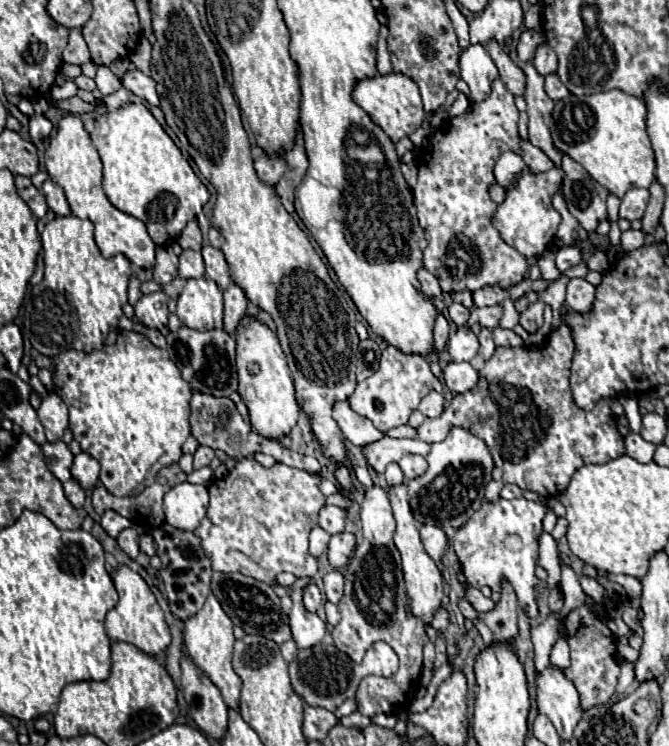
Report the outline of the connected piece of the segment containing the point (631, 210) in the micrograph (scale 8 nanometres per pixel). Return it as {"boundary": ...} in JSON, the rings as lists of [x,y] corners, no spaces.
{"boundary":[[[630,188],[620,204],[620,216],[628,218],[628,220],[636,220],[642,218],[642,214],[646,212],[646,204],[648,204],[650,192],[648,188]]]}

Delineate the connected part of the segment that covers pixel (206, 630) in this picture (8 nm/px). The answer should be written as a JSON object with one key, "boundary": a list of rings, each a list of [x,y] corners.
{"boundary":[[[210,596],[202,610],[184,622],[184,644],[196,666],[208,674],[208,678],[220,688],[224,702],[230,708],[238,710],[238,698],[240,698],[240,678],[232,668],[232,646],[234,646],[234,634],[232,634],[232,620],[222,610],[220,602]]]}

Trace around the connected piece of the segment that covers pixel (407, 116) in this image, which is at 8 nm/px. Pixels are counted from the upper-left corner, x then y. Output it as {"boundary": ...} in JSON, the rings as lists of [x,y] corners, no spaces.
{"boundary":[[[394,70],[390,74],[376,74],[372,78],[358,80],[352,90],[352,100],[370,116],[376,126],[380,126],[390,136],[392,142],[414,134],[424,120],[424,108],[416,82]]]}

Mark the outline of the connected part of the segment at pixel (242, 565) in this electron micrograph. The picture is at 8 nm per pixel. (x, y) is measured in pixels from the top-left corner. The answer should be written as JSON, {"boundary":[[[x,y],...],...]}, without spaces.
{"boundary":[[[242,458],[220,480],[214,480],[210,490],[210,506],[206,518],[200,522],[196,536],[202,538],[206,556],[212,560],[212,568],[218,572],[240,572],[266,584],[272,584],[280,572],[292,572],[300,576],[316,576],[318,560],[308,554],[308,534],[318,524],[318,512],[326,502],[320,490],[320,476],[300,468],[292,468],[276,462],[272,468],[264,468],[254,458]]]}

